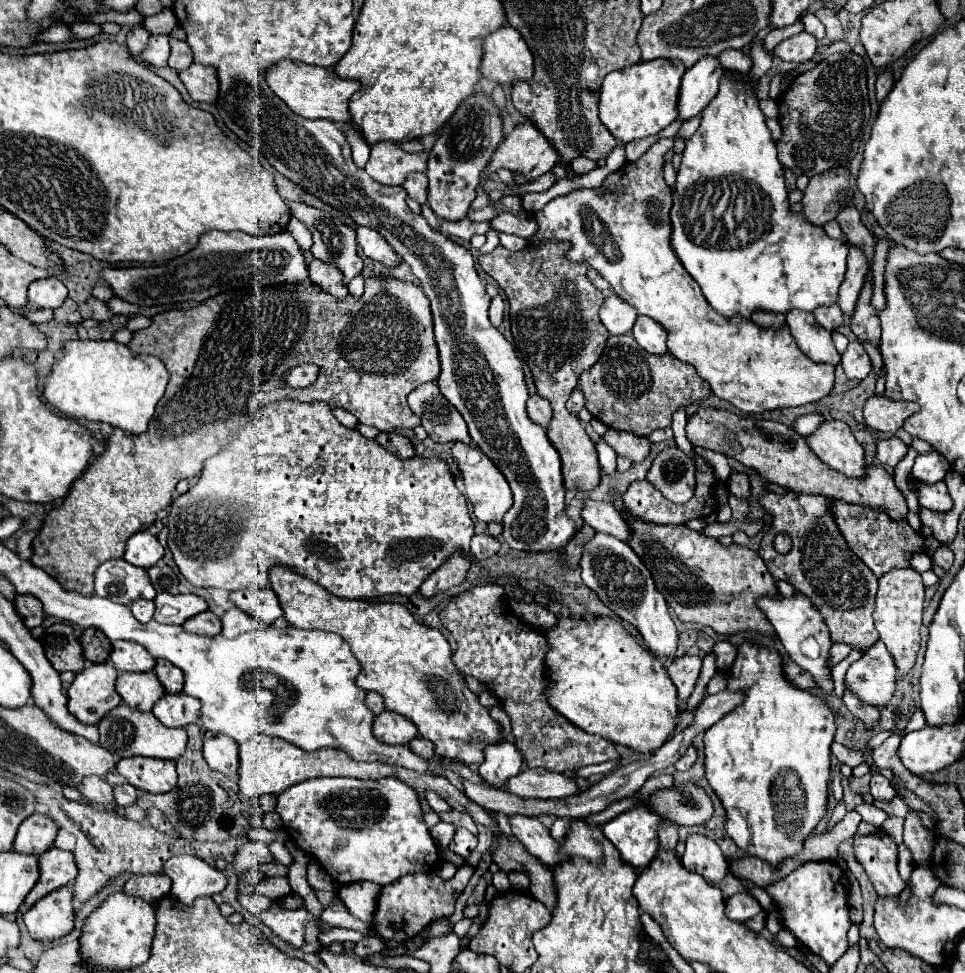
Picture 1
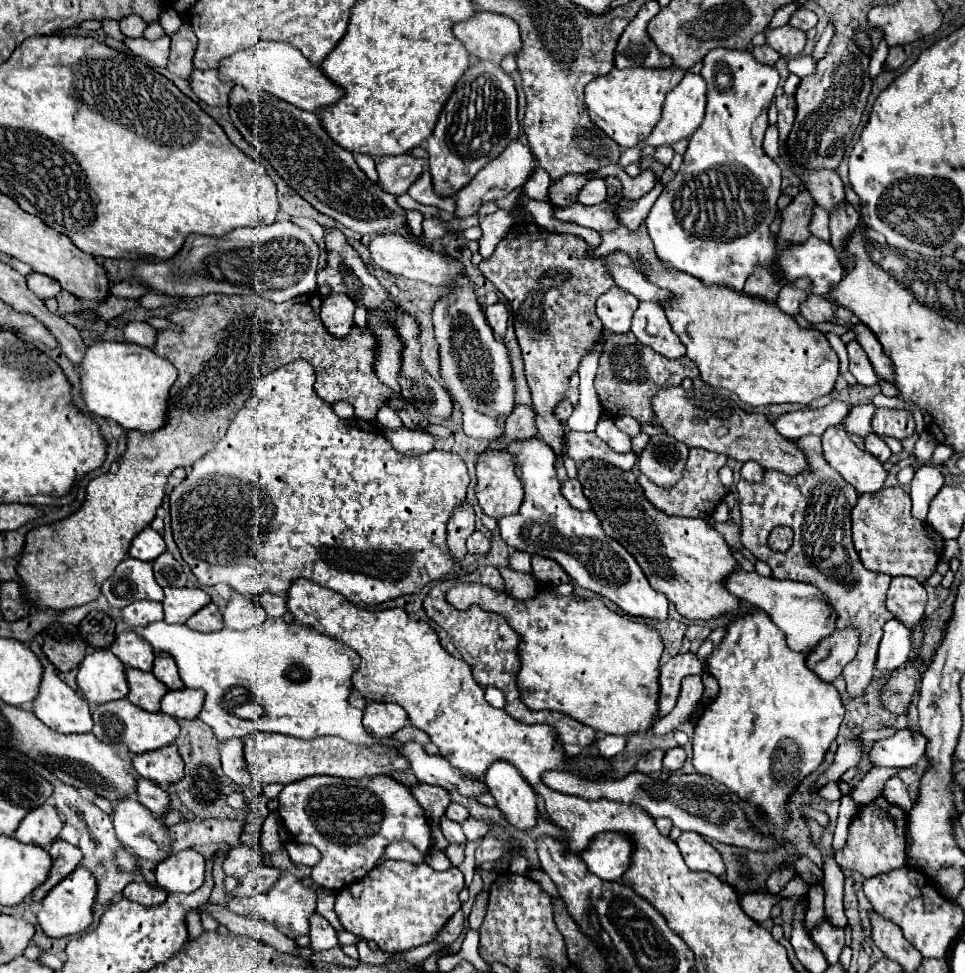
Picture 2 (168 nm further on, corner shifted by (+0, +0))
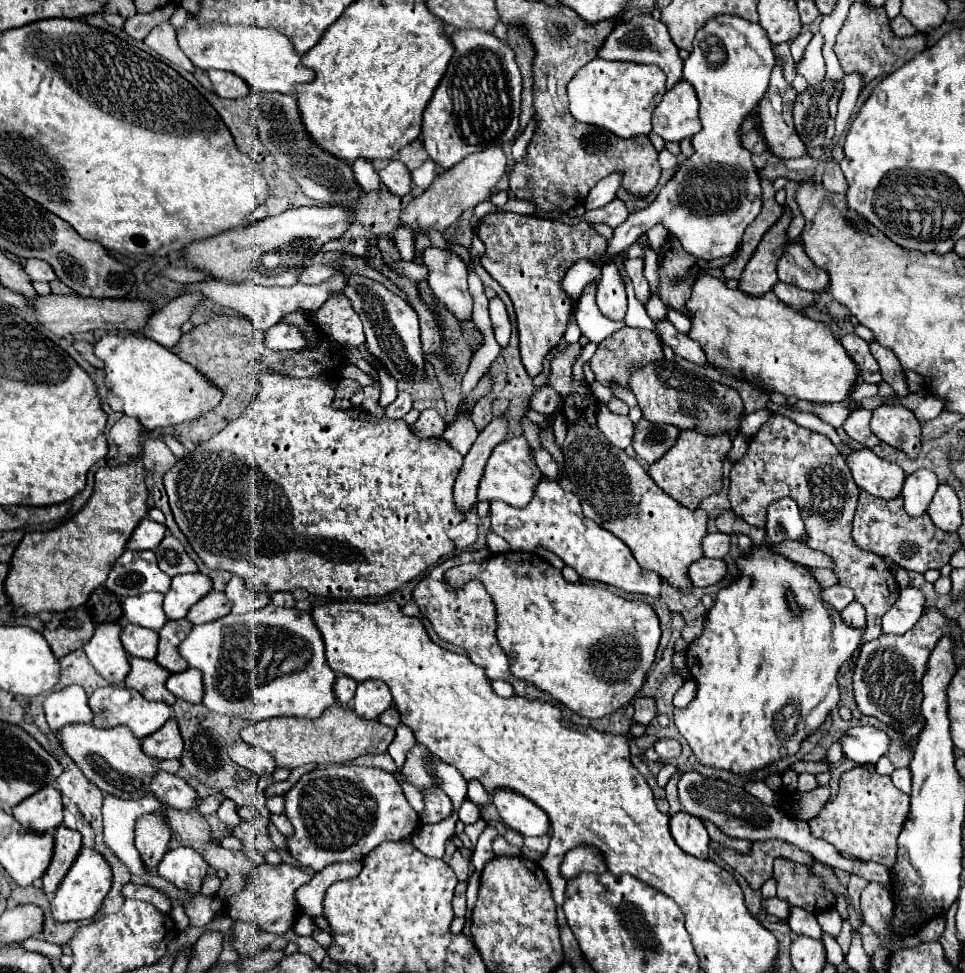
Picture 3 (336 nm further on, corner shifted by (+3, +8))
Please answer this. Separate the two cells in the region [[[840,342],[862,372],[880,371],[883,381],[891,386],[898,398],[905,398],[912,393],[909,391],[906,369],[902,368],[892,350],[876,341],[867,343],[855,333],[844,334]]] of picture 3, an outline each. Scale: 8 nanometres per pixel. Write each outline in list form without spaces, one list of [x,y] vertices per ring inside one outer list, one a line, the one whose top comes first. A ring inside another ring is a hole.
[[[855,333],[844,334],[840,342],[862,372],[880,371],[879,364],[875,361],[874,354],[872,354],[870,343],[867,343]]]
[[[876,341],[870,342],[870,348],[872,354],[874,354],[875,361],[879,364],[883,381],[891,386],[898,398],[909,396],[912,392],[909,391],[906,369],[902,368],[893,351],[881,346]]]

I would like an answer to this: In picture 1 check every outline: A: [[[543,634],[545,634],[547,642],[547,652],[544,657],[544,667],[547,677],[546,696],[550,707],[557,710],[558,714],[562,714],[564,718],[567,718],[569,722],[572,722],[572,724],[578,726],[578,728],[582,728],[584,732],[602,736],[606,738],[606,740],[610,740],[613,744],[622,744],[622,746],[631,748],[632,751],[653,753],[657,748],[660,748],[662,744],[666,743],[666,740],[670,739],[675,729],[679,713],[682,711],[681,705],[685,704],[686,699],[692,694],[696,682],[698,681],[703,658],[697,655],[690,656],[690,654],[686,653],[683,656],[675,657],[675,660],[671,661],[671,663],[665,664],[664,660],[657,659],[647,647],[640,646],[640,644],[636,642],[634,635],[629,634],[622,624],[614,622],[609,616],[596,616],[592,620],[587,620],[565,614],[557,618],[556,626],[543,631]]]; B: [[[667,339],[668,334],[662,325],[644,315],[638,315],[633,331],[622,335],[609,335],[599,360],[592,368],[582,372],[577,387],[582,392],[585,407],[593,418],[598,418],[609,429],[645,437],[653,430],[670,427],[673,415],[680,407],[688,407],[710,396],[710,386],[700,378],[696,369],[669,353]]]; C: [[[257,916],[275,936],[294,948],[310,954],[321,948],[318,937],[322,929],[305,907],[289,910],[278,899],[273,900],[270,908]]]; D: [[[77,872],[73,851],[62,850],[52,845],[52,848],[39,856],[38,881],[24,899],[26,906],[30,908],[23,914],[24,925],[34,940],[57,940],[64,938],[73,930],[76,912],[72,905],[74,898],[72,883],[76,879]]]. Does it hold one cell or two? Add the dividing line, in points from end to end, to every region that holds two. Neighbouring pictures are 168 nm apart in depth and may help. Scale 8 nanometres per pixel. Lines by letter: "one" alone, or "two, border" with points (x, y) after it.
A: two, border (666, 664), (665, 670), (676, 690), (677, 700), (680, 705)
B: two, border (633, 331), (633, 337), (647, 351), (657, 354), (668, 353)
C: one
D: two, border (71, 884), (53, 889), (30, 907)

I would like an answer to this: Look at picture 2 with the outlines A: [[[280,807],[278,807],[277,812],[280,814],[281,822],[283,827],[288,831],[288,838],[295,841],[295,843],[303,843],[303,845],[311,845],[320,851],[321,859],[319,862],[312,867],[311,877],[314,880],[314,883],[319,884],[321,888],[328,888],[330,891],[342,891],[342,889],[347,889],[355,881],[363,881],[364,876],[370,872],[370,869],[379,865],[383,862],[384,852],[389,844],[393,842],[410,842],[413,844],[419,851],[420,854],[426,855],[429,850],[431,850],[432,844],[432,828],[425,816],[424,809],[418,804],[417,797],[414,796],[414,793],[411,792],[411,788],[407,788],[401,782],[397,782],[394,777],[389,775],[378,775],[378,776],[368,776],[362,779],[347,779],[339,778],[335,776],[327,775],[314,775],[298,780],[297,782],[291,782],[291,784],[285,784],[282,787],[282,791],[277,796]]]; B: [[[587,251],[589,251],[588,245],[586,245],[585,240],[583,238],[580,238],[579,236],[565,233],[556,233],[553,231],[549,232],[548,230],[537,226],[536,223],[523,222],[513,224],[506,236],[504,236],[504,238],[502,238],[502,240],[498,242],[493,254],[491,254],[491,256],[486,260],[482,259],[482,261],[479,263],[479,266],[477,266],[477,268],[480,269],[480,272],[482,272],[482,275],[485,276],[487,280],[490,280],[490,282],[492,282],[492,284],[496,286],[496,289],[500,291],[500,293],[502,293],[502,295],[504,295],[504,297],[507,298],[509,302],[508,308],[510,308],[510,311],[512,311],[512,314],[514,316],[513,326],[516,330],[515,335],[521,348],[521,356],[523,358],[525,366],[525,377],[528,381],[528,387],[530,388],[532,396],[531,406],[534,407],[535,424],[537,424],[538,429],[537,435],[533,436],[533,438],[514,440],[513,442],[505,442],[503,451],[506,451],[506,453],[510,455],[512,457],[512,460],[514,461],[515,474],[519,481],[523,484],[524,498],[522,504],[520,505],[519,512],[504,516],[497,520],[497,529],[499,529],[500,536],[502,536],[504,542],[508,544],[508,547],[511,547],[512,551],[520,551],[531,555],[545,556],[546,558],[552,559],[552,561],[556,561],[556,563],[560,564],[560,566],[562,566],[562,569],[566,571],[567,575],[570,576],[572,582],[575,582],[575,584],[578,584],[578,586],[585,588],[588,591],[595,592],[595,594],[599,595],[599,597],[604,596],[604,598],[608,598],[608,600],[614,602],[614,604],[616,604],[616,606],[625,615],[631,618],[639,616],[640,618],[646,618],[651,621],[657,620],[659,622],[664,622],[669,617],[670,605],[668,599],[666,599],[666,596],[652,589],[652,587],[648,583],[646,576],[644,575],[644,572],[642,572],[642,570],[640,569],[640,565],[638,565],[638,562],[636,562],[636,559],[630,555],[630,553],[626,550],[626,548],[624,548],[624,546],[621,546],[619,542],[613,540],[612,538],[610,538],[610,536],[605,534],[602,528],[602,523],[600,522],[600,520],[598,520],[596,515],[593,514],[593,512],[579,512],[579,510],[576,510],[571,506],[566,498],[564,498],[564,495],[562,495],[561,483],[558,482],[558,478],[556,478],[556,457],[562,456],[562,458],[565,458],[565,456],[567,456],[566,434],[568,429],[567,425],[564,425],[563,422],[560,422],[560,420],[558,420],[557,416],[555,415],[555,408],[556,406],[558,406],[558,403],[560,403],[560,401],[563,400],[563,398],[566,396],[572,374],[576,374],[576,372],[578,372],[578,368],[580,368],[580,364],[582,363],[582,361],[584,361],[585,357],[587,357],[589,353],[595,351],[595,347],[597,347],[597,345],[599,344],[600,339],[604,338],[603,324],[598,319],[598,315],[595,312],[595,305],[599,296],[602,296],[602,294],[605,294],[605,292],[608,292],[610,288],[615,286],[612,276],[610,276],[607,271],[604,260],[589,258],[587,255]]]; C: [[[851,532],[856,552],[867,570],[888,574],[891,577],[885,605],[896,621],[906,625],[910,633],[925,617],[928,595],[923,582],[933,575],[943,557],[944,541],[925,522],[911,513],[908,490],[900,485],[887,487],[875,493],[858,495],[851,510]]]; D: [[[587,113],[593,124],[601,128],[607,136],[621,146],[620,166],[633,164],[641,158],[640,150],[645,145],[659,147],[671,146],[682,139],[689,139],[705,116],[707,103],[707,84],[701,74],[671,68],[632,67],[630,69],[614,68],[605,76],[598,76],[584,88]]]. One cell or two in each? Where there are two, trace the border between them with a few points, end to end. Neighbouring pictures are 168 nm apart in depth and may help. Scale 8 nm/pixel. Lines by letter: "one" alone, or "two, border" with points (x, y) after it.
A: one
B: two, border (536, 435), (547, 445), (556, 456)
C: two, border (891, 577), (893, 575), (910, 575), (922, 583)
D: two, border (685, 71), (679, 82), (665, 96), (661, 118), (650, 133), (640, 143), (622, 150)

